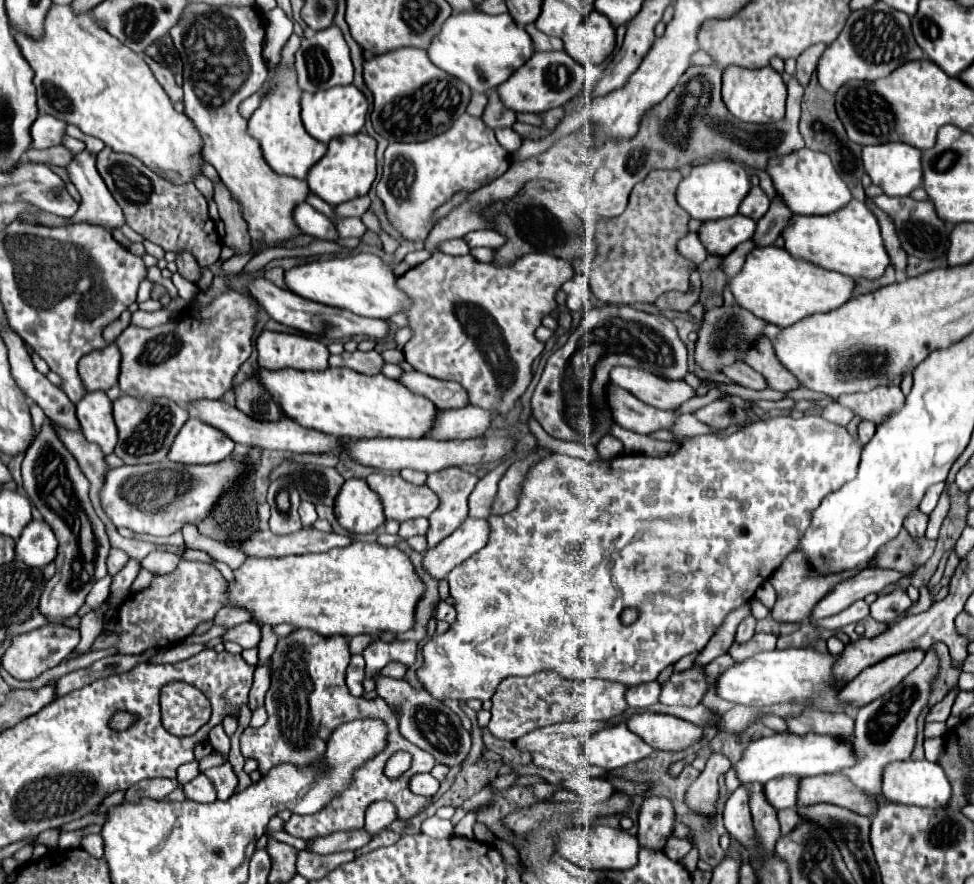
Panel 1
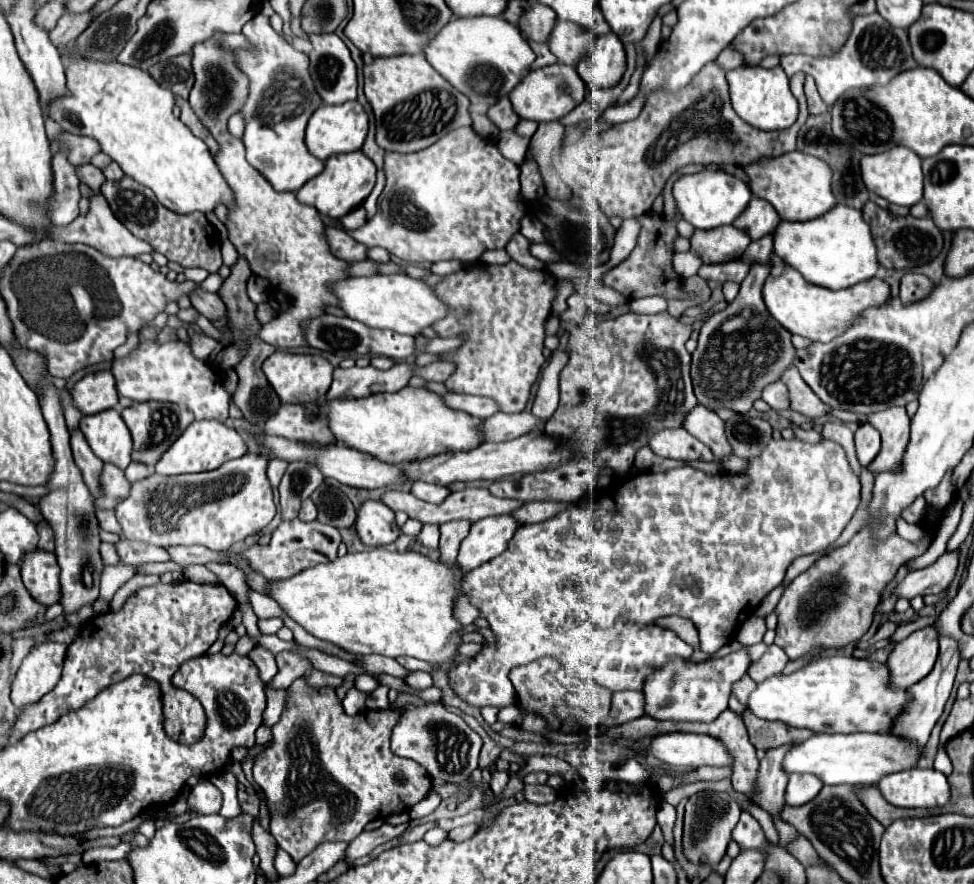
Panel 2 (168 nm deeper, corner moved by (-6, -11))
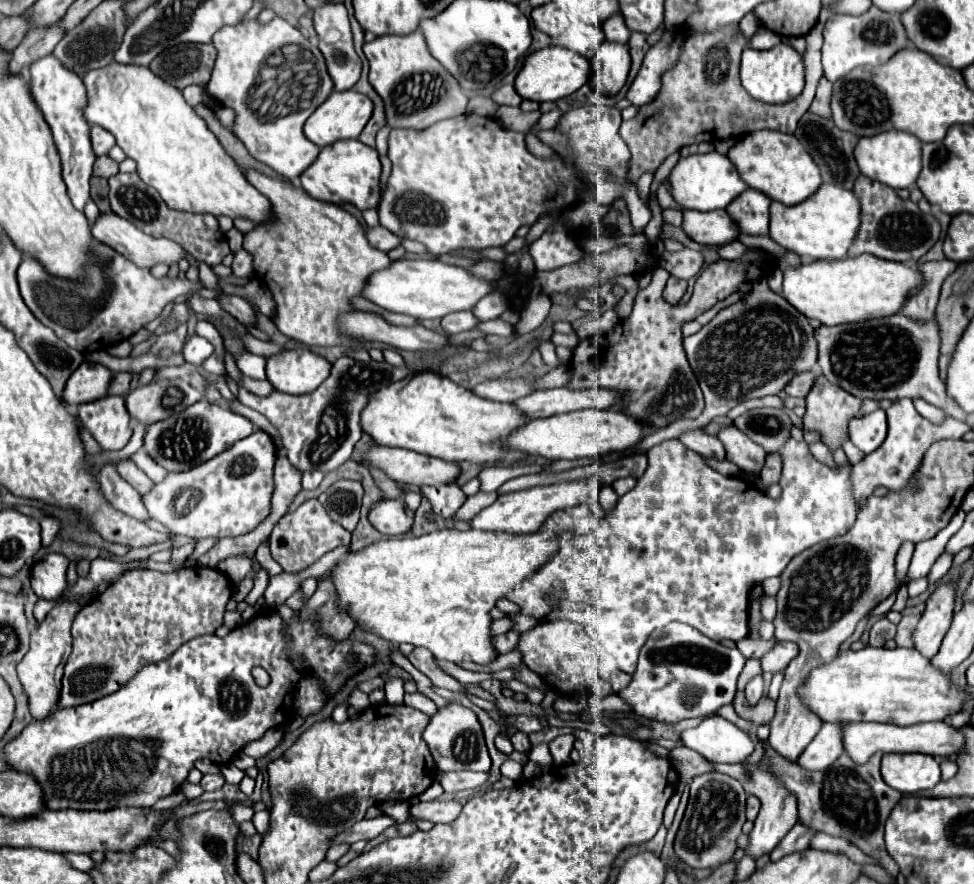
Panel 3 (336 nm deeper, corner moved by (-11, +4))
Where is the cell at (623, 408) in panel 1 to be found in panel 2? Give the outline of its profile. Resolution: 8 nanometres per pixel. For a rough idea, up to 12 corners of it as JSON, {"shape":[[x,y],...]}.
{"shape":[[659,431],[651,451],[683,461],[713,461],[707,445],[687,433]]}

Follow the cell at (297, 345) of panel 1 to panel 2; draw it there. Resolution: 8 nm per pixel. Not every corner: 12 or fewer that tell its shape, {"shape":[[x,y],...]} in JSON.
{"shape":[[277,351],[263,373],[281,403],[319,401],[333,365]]}

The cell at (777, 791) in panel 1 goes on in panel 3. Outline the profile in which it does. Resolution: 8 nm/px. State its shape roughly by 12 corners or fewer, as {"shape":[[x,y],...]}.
{"shape":[[842,722],[824,724],[798,758],[824,770],[842,754]]}

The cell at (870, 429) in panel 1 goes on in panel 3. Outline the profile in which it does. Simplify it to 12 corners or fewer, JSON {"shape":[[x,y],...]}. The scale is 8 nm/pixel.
{"shape":[[886,414],[852,418],[850,440],[864,454],[886,438]]}

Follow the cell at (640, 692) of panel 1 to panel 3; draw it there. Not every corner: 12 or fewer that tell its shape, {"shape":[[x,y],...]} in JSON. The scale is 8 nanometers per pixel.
{"shape":[[612,674],[612,690],[620,694],[632,682],[630,674]]}

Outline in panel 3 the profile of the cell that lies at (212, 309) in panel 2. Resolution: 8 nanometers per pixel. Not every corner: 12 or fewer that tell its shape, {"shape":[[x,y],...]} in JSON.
{"shape":[[222,292],[218,300],[240,324],[256,322],[244,298]]}

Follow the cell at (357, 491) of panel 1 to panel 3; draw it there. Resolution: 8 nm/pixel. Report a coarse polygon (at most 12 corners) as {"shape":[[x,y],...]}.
{"shape":[[376,500],[370,524],[386,536],[402,536],[414,512],[404,500]]}

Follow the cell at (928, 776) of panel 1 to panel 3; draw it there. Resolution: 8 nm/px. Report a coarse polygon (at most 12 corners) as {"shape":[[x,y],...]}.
{"shape":[[884,754],[882,778],[902,792],[930,790],[940,764],[928,754]]}

